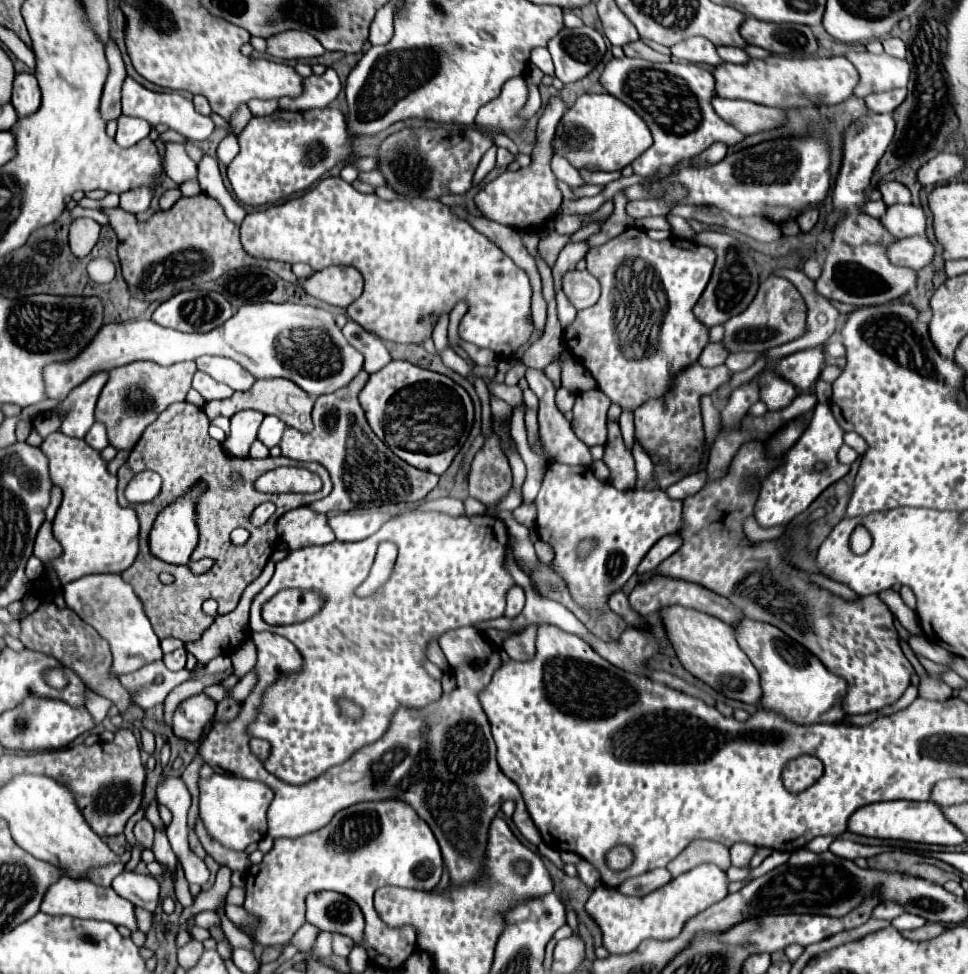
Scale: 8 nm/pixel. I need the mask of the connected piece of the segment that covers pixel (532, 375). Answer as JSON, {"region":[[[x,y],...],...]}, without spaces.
{"region":[[[527,367],[527,371],[525,371],[525,379],[529,381],[531,391],[539,397],[539,433],[541,433],[543,447],[549,453],[549,461],[559,461],[559,463],[567,463],[567,465],[587,465],[589,467],[593,463],[589,447],[581,439],[577,439],[569,421],[563,417],[563,413],[555,405],[555,391],[557,391],[555,383],[541,369],[531,369],[531,367]]]}

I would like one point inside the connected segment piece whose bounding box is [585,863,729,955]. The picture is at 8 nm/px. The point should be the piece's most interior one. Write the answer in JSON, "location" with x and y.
{"location":[625,922]}

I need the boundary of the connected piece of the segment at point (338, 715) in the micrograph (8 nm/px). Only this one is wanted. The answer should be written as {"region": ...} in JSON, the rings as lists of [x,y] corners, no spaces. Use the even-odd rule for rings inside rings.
{"region":[[[411,511],[411,513],[403,513],[399,517],[393,517],[389,519],[375,535],[371,535],[369,539],[365,541],[357,541],[357,543],[343,543],[343,541],[333,541],[329,545],[321,545],[321,547],[305,547],[305,549],[297,549],[297,551],[291,551],[283,561],[277,563],[275,567],[275,575],[271,579],[271,583],[255,595],[251,603],[251,632],[263,632],[271,631],[271,633],[277,633],[277,635],[283,635],[285,639],[289,639],[297,651],[301,653],[303,657],[303,667],[297,671],[297,673],[287,673],[287,675],[281,675],[275,683],[271,683],[263,697],[261,697],[261,705],[257,709],[257,717],[253,723],[249,723],[247,727],[247,733],[249,737],[259,737],[259,739],[267,739],[271,743],[271,757],[267,759],[265,763],[265,769],[269,773],[273,773],[275,777],[279,777],[281,781],[285,783],[291,783],[291,785],[303,785],[303,783],[309,783],[313,779],[317,779],[321,773],[325,773],[327,769],[335,767],[335,765],[341,765],[345,763],[353,753],[357,753],[361,747],[369,745],[369,743],[375,743],[377,739],[381,739],[381,735],[385,735],[385,731],[389,729],[391,725],[391,719],[393,715],[397,713],[397,709],[405,707],[405,709],[423,709],[425,705],[429,703],[435,703],[441,699],[441,681],[435,681],[433,677],[429,677],[429,673],[425,671],[425,661],[427,661],[427,647],[429,647],[429,641],[437,641],[443,633],[451,631],[451,629],[459,629],[459,627],[465,627],[465,625],[479,625],[483,621],[491,621],[491,619],[497,619],[497,617],[503,617],[505,615],[505,597],[507,597],[507,591],[511,587],[515,587],[515,579],[511,577],[509,569],[507,569],[507,543],[509,543],[509,533],[507,533],[507,527],[505,523],[499,519],[499,517],[489,517],[489,515],[473,515],[473,517],[467,517],[467,515],[461,515],[461,517],[449,517],[445,513],[435,513],[435,511],[427,511],[427,513],[421,513],[421,511]],[[381,541],[391,541],[399,547],[399,557],[397,557],[397,563],[395,563],[395,569],[391,573],[391,577],[387,579],[387,583],[381,587],[379,593],[375,595],[369,595],[369,597],[357,597],[353,595],[351,587],[345,589],[345,579],[349,577],[359,577],[361,575],[361,569],[371,569],[371,557],[375,557],[377,553],[377,545]],[[285,587],[303,587],[303,589],[319,589],[323,595],[327,595],[327,603],[325,607],[321,609],[319,615],[303,621],[303,623],[293,623],[293,625],[269,625],[265,621],[261,621],[261,605],[271,599],[277,591],[285,589]],[[341,699],[347,699],[347,701],[353,701],[357,703],[361,709],[363,709],[363,715],[359,719],[351,719],[347,715],[341,713],[341,707],[339,707],[339,701]]]}

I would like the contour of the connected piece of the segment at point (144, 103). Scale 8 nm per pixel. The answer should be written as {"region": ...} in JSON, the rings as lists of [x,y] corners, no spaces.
{"region":[[[127,77],[125,83],[123,83],[123,101],[121,103],[123,103],[123,115],[141,117],[141,119],[149,121],[153,127],[155,125],[167,125],[169,129],[181,133],[183,137],[189,140],[206,140],[215,129],[213,119],[207,117],[207,115],[201,115],[193,107],[193,101],[185,99],[179,93],[155,93],[155,91],[149,91],[143,85],[139,85],[137,81],[133,81],[131,77]]]}

